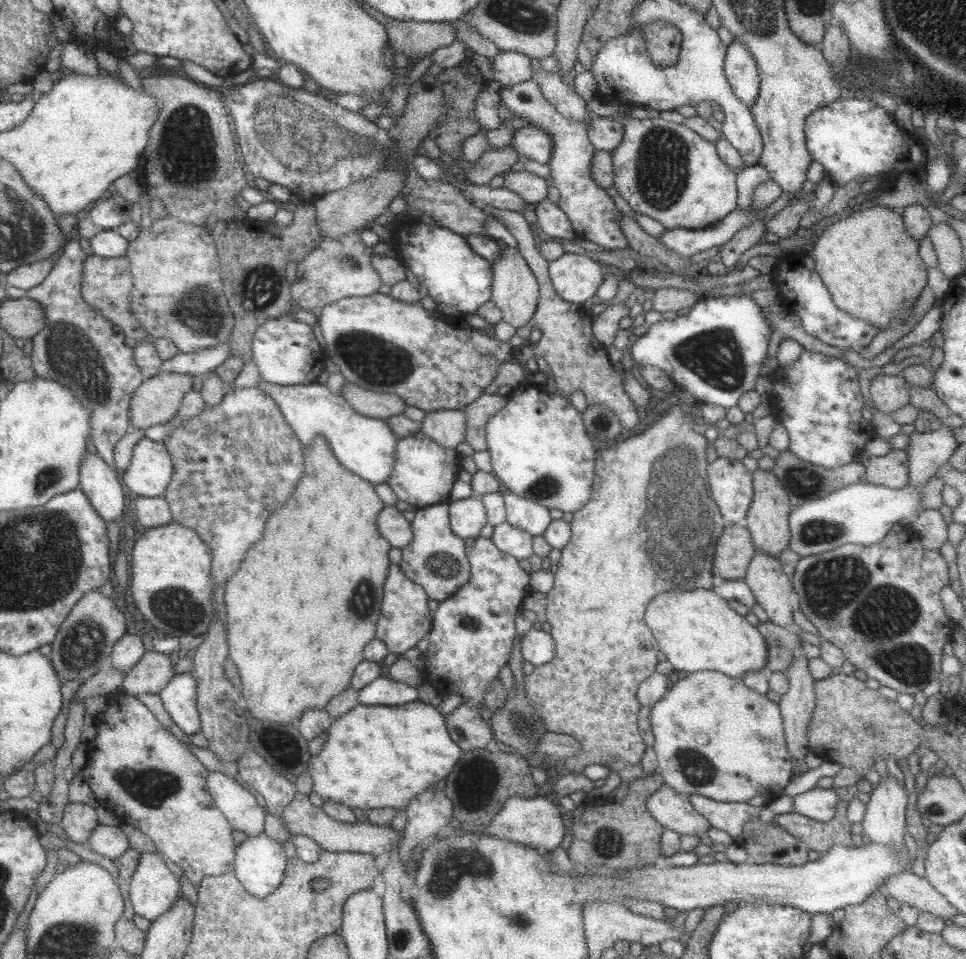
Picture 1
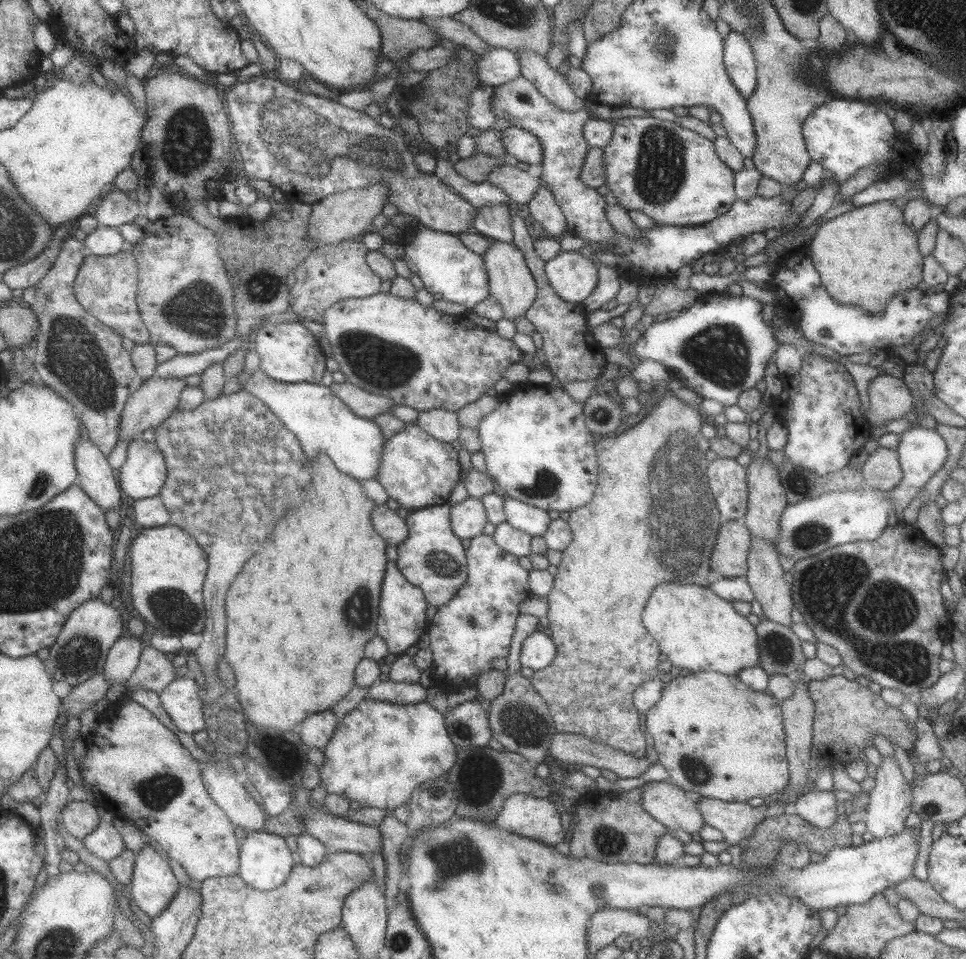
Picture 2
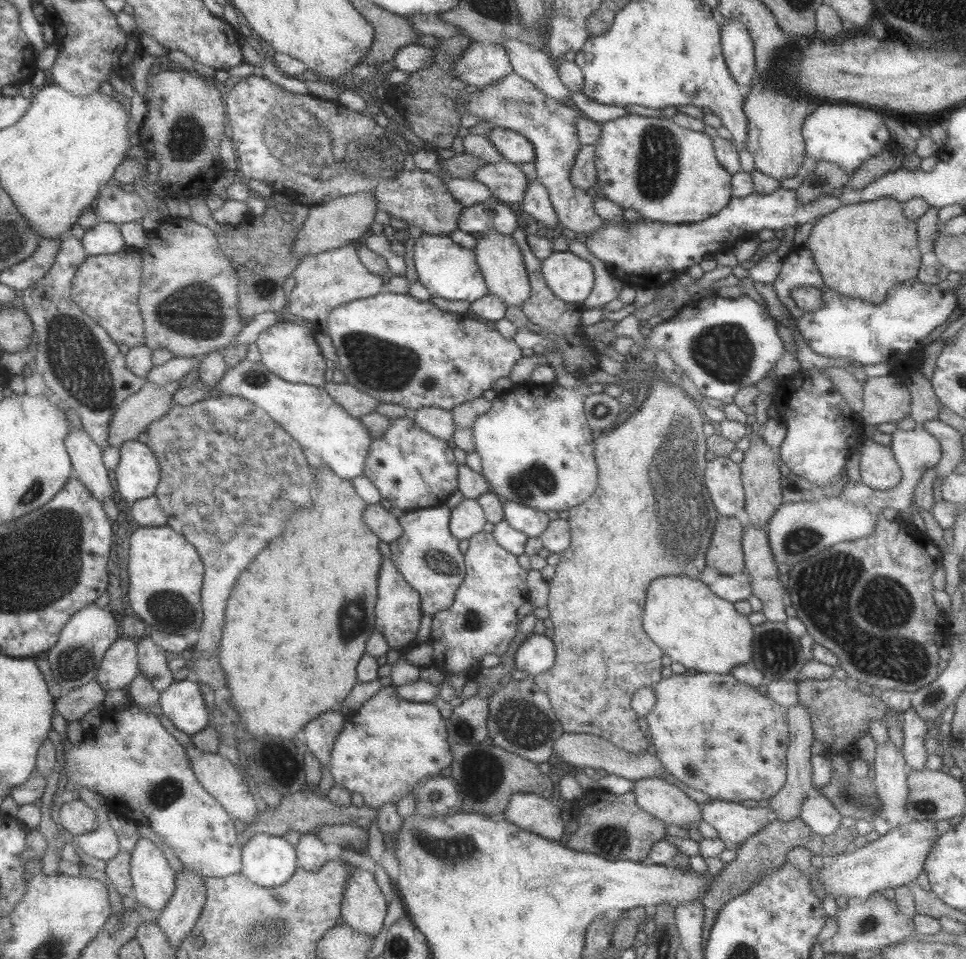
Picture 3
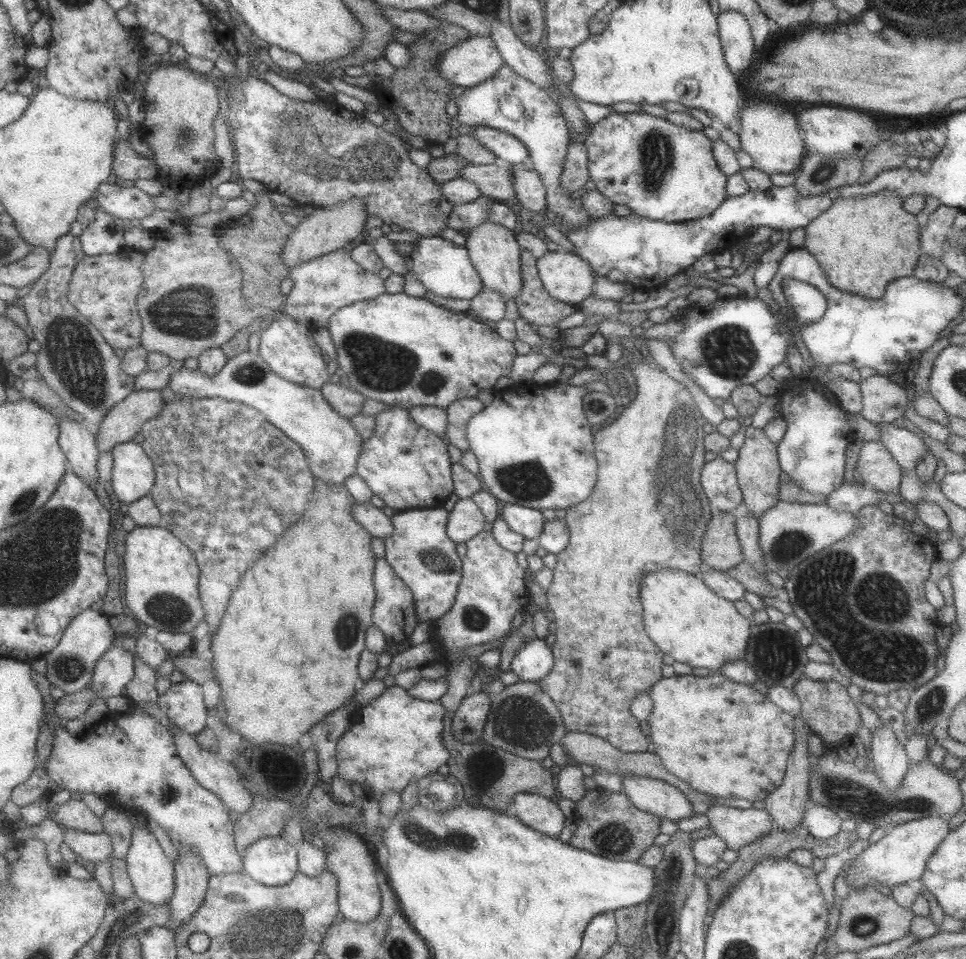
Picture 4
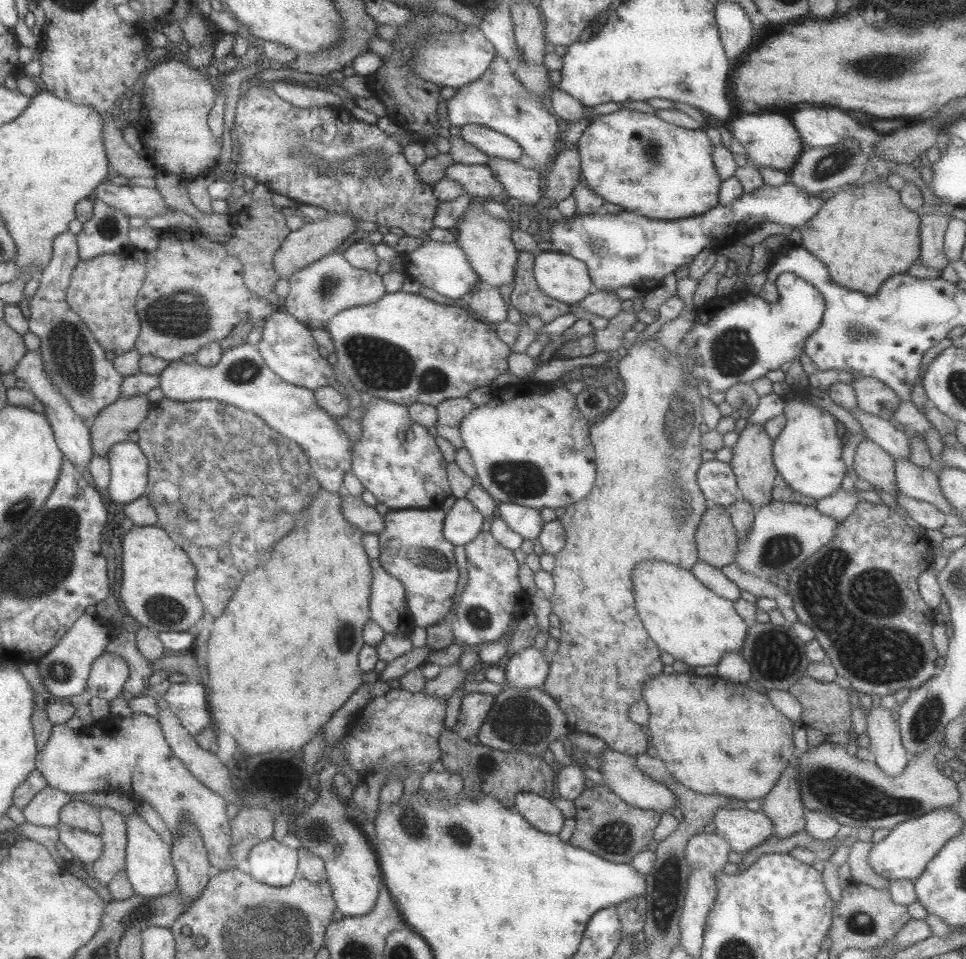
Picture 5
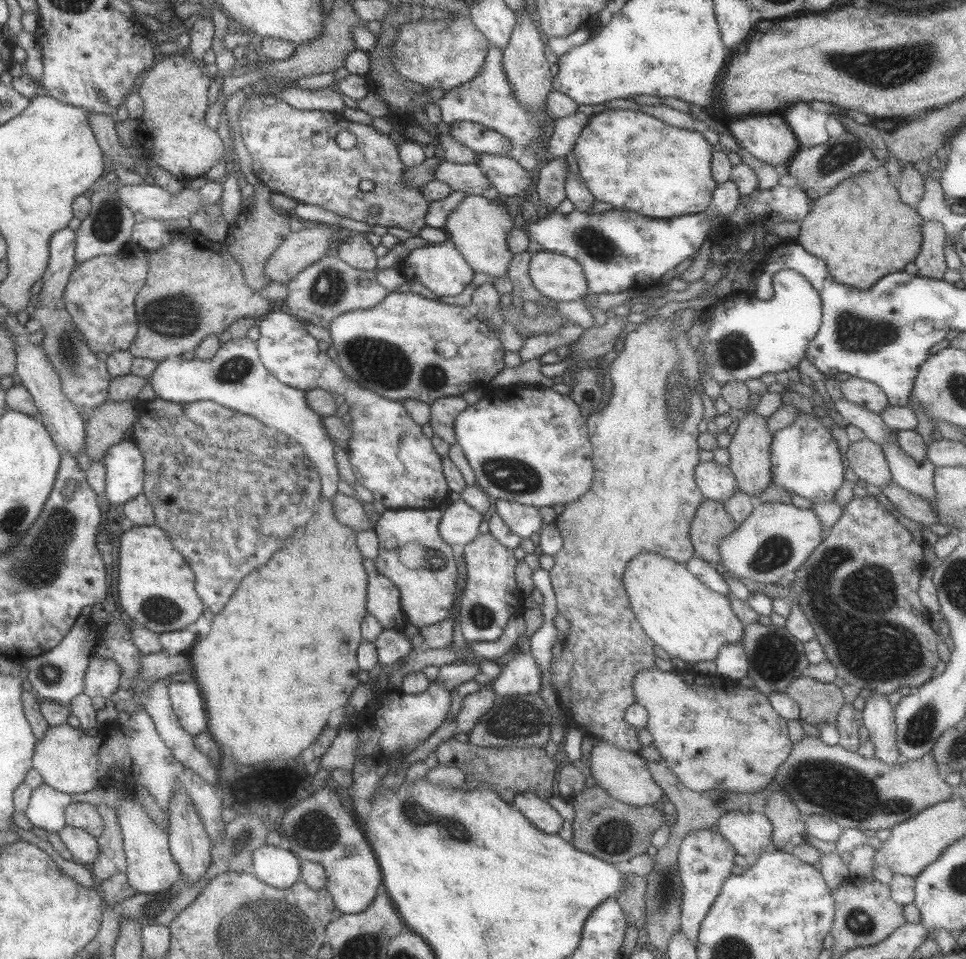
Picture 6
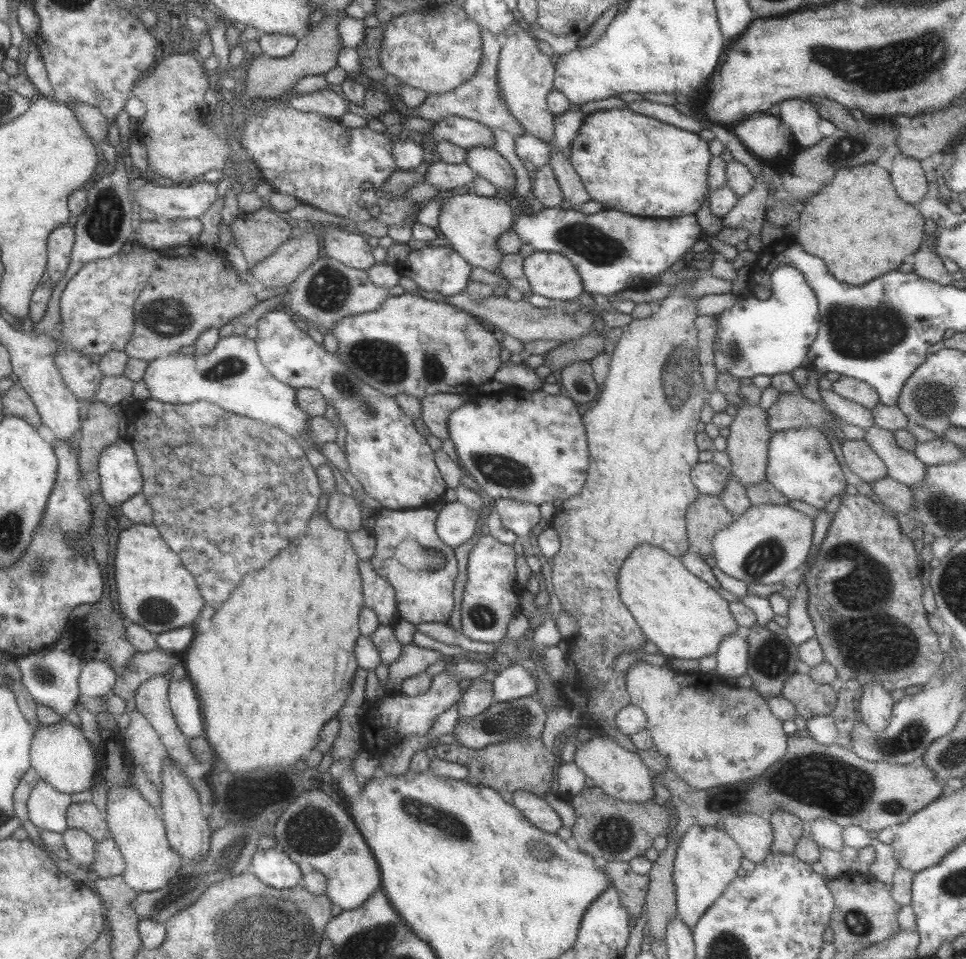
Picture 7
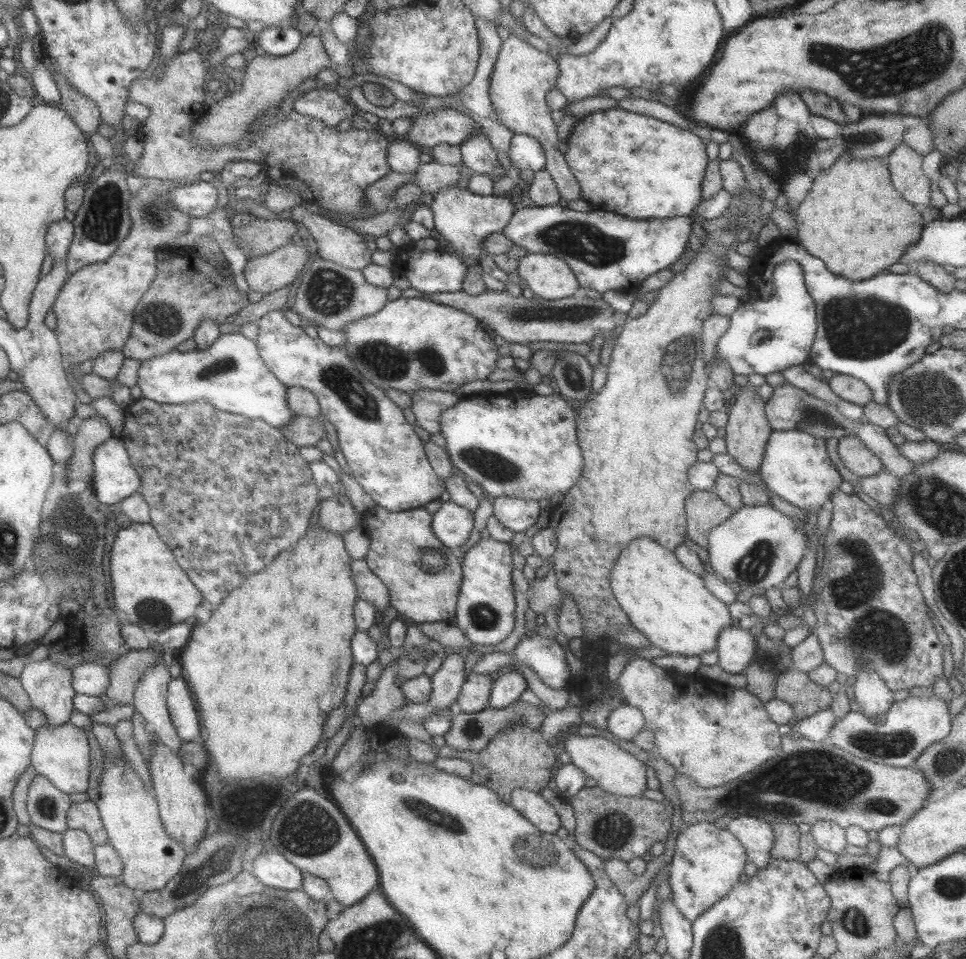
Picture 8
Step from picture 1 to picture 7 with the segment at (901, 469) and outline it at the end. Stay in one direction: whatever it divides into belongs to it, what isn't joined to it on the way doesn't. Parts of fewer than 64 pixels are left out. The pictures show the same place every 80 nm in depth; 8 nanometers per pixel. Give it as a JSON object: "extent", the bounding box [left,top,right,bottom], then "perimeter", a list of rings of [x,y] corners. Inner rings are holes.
{"extent":[841,439,888,483],"perimeter":[[[844,439],[841,447],[846,466],[863,481],[869,483],[888,475],[884,461],[865,439]]]}

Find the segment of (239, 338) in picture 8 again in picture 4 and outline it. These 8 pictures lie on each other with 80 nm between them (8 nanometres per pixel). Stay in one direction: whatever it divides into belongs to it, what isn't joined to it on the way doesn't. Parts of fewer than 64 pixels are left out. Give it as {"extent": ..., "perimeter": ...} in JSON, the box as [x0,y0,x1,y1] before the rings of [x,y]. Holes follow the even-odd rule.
{"extent":[167,350,363,486],"perimeter":[[[248,350],[227,357],[226,364],[211,375],[199,368],[179,368],[170,375],[167,387],[178,397],[218,397],[260,410],[276,428],[303,448],[310,470],[318,481],[330,486],[343,484],[349,476],[356,474],[356,461],[363,438],[351,426],[348,417],[340,416],[322,397],[320,389],[302,386],[278,376],[259,354]]]}

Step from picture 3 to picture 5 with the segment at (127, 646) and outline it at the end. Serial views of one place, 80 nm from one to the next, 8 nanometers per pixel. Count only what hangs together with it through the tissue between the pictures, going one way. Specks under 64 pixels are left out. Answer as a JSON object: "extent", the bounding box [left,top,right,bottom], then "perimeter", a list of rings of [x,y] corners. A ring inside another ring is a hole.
{"extent":[85,653,129,700],"perimeter":[[[104,653],[93,663],[85,690],[91,697],[113,700],[123,691],[129,671],[122,657]]]}

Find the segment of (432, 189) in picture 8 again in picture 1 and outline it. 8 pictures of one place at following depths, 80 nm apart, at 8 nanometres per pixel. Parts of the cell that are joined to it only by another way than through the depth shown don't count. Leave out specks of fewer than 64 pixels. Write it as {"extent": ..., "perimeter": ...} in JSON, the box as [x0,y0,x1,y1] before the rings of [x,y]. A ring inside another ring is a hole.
{"extent":[502,170,548,203],"perimeter":[[[512,170],[502,173],[504,177],[504,187],[522,197],[525,202],[539,203],[548,198],[548,182],[530,172],[512,172]]]}

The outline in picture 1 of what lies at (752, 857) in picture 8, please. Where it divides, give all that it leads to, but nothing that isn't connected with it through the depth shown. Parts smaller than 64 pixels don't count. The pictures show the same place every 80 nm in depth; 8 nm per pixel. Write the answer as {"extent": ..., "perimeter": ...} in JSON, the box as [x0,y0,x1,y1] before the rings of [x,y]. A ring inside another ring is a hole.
{"extent":[687,795,762,839],"perimeter":[[[687,795],[693,807],[711,824],[711,828],[718,828],[728,832],[737,839],[744,830],[744,825],[752,819],[760,818],[762,807],[759,804],[720,802],[702,795]]]}

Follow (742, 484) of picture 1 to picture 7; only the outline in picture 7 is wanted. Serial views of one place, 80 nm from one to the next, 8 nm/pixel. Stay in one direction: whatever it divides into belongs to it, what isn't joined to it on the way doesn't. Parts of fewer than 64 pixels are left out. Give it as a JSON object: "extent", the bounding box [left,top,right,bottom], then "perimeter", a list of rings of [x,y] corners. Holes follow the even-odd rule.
{"extent":[692,461,732,495],"perimeter":[[[714,461],[699,462],[692,467],[692,482],[702,495],[718,495],[725,489],[727,480],[732,477],[730,470]]]}

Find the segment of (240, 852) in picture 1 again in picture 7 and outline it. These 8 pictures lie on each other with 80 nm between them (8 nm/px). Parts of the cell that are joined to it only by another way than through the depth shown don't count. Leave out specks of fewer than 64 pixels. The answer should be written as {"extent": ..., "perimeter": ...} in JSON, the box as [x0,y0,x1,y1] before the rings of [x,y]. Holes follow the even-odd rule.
{"extent":[250,848,304,889],"perimeter":[[[278,848],[257,849],[250,871],[264,884],[277,889],[289,889],[303,881],[304,866],[294,862]]]}

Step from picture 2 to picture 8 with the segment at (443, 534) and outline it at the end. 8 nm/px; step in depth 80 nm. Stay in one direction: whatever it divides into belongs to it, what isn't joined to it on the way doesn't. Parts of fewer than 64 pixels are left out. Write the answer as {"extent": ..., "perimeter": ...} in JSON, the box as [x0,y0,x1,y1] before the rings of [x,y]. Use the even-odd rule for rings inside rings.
{"extent":[360,505,463,624],"perimeter":[[[376,505],[361,515],[360,524],[371,542],[365,556],[367,565],[386,585],[386,589],[390,590],[390,606],[396,609],[398,617],[414,624],[454,621],[463,581],[463,570],[456,548],[449,548],[440,542],[432,530],[432,519],[433,515],[424,507],[393,512]]]}

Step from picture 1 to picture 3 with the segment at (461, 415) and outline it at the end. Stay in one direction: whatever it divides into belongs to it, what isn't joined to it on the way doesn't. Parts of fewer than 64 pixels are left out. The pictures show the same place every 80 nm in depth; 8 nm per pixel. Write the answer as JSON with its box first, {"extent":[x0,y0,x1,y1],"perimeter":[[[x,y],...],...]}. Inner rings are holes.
{"extent":[411,407,454,442],"perimeter":[[[422,407],[411,413],[416,424],[436,438],[451,442],[454,419],[451,410],[440,407]]]}

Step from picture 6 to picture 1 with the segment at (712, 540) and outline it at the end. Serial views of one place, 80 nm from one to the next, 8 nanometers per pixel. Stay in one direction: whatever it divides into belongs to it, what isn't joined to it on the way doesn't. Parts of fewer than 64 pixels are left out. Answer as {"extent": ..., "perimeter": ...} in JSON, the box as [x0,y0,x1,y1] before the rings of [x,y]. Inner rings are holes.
{"extent":[713,524,755,580],"perimeter":[[[728,524],[717,542],[713,574],[728,580],[744,579],[750,561],[755,556],[755,544],[747,527]]]}

